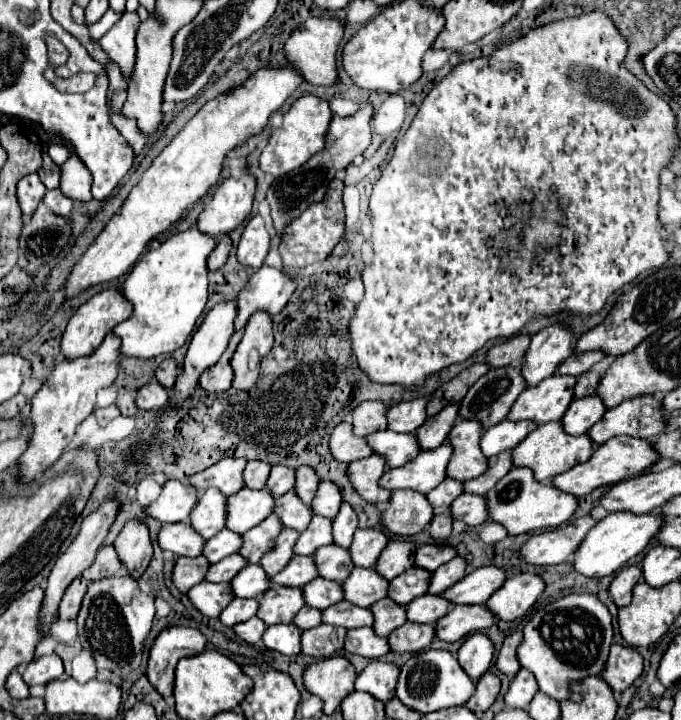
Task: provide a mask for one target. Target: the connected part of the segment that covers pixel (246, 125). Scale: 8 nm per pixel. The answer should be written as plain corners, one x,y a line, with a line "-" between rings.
292,66
260,68
240,86
208,100
150,164
122,208
104,226
94,244
74,266
66,282
66,296
76,296
88,286
124,276
134,266
148,240
172,226
188,206
200,202
220,180
226,154
242,146
248,138
262,134
270,114
276,112
302,82
302,74

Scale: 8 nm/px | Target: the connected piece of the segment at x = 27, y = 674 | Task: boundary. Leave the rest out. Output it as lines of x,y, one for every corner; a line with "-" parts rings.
50,654
50,656
40,656
36,660
32,660
26,668
24,668
24,680
28,686
34,684
46,684
50,680
62,678
64,674
64,664
62,658
58,654

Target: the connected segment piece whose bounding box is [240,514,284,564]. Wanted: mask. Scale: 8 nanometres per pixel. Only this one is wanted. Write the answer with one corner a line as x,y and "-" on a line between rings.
270,514
264,522
260,522
258,526
254,526
252,530
248,530
242,536
244,546
240,548
240,554
244,558
248,558
252,564
260,562
260,558
274,548
274,540
282,532
282,528
284,526
282,526
280,518
276,514

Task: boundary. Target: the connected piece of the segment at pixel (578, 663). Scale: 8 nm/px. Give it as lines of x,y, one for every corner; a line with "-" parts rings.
568,594
546,606
546,612
536,612
522,630
518,660
530,670
538,688
554,700
576,698
568,684
586,676
600,676
612,644
612,616
608,608
590,594

